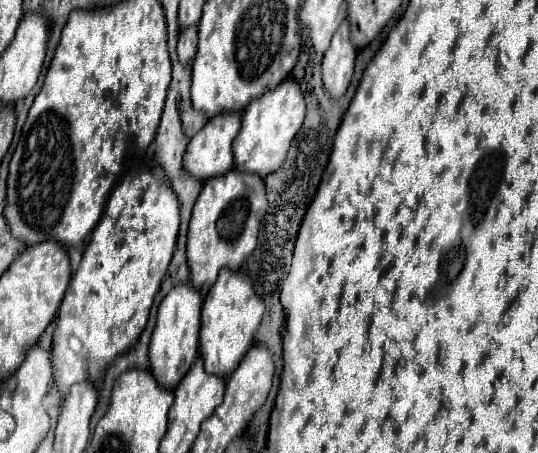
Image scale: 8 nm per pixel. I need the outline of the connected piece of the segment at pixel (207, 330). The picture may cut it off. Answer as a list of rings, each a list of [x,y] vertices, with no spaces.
[[[222,269],[218,281],[210,289],[202,305],[202,329],[200,329],[200,355],[204,359],[206,373],[228,379],[238,367],[246,351],[254,343],[254,333],[262,321],[265,304],[256,294],[250,277],[242,271]]]

